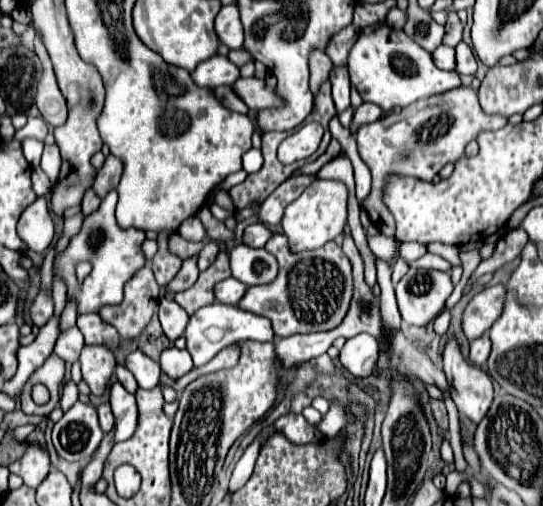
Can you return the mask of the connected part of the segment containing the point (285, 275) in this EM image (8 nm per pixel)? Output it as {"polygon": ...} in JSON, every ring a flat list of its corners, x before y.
{"polygon":[[274,234,266,244,266,250,278,260,278,276,270,284,248,288,238,306,270,318,272,328,280,338,336,328,346,316,352,298,352,266,342,248,336,242,328,242,318,250,290,252,286,236]]}

